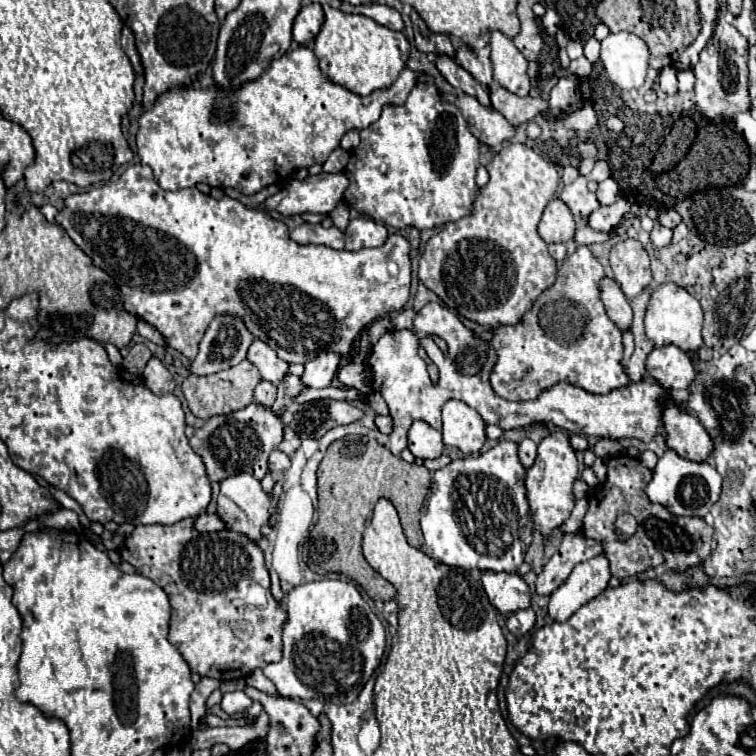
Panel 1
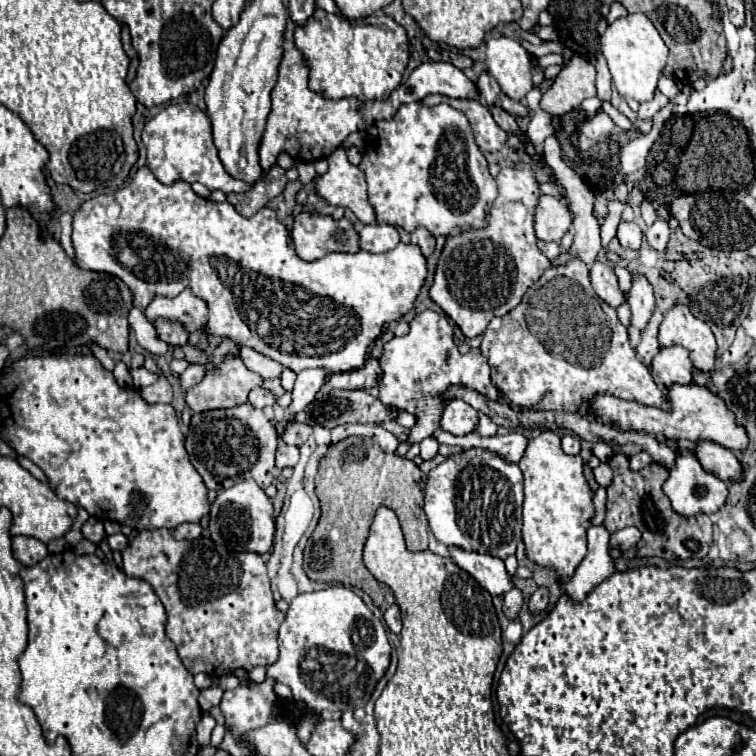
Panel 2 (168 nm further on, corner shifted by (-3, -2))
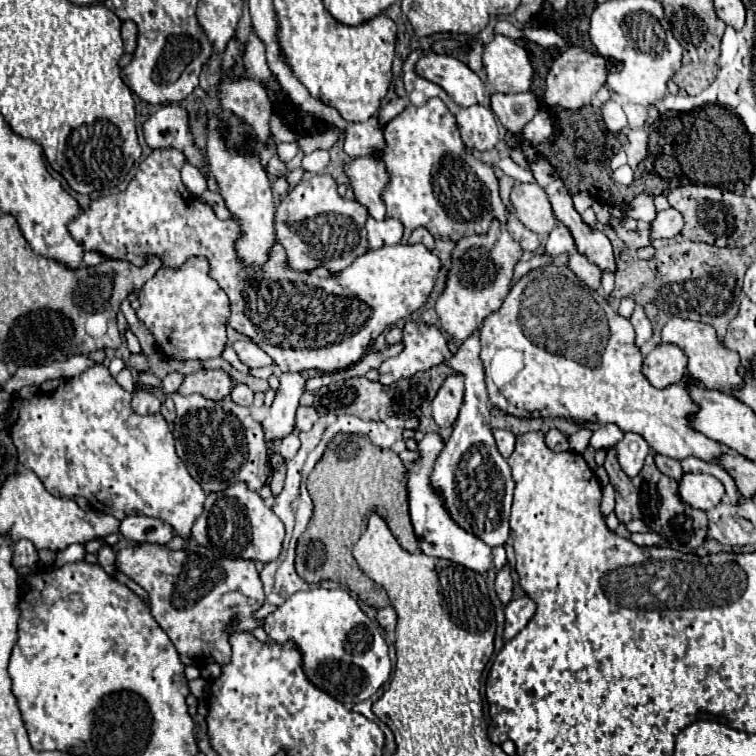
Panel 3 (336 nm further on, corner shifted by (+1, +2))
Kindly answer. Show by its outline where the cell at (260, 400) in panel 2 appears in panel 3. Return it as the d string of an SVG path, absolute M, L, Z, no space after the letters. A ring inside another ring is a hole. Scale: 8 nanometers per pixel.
M235 385L233 393L231 393L231 399L237 403L237 405L251 405L253 403L253 391L247 387L247 385Z

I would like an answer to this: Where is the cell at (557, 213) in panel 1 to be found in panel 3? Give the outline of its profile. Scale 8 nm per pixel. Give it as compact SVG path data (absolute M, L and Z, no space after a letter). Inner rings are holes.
M515 183L511 201L517 219L529 231L549 235L557 227L557 217L551 209L549 197L537 183Z

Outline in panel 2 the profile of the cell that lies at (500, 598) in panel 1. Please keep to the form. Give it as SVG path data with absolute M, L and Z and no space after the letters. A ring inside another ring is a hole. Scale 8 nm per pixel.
M449 547L449 555L453 557L457 567L465 569L491 595L503 595L513 587L511 577L505 571L505 563L499 557L477 551L465 551L459 547Z

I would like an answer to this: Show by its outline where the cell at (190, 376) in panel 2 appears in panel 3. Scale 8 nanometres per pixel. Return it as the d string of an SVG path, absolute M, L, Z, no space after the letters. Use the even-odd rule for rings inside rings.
M177 371L169 373L169 375L161 381L161 391L163 391L163 393L175 393L175 391L181 387L181 381L183 381L183 379L185 379L183 373L177 373Z

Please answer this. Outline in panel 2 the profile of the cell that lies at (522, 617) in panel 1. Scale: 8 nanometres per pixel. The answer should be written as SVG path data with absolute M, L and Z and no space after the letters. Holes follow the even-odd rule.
M513 587L511 591L505 593L505 597L503 597L503 613L509 619L515 619L517 617L521 605L523 605L523 595L521 595L521 591L517 587Z

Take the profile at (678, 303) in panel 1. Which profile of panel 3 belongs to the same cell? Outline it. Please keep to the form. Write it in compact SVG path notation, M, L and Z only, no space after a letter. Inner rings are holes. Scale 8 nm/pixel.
M673 317L663 325L663 333L661 333L665 343L673 343L679 345L687 359L689 359L689 373L691 377L699 379L707 389L737 389L741 387L741 377L737 375L737 367L739 367L739 355L735 351L729 351L727 347L723 347L717 341L715 329L707 323L697 323L697 321L689 321L689 319L679 319Z

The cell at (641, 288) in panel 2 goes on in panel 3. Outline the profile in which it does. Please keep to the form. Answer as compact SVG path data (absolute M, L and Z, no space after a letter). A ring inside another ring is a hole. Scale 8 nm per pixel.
M637 305L637 307L635 307L635 311L633 311L633 315L629 317L629 321L631 321L631 325L633 325L635 333L637 333L635 343L641 347L641 345L643 345L643 343L647 343L647 341L651 339L651 335L653 335L651 323L649 323L649 319L645 317L645 309L643 309L641 305Z

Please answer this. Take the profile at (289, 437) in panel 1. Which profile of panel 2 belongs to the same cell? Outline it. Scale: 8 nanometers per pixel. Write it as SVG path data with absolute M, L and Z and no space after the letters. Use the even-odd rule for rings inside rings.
M289 421L289 423L285 425L285 431L283 431L281 439L283 439L285 443L289 443L289 445L301 445L301 443L307 441L307 437L309 437L311 433L313 433L311 425L307 425L307 423L297 423L297 421Z

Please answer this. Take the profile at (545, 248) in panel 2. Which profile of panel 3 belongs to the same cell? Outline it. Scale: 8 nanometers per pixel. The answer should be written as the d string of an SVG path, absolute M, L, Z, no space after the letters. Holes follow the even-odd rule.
M439 97L429 99L421 107L407 105L403 113L399 113L383 127L383 135L385 135L385 147L381 149L379 157L387 167L389 181L381 191L381 201L387 207L387 217L401 221L405 229L413 231L417 227L425 227L433 237L451 239L451 241L459 241L461 237L469 237L469 235L485 235L491 219L497 217L501 223L505 223L513 239L521 243L523 251L537 251L541 247L541 237L525 229L515 215L507 213L499 197L497 175L487 163L467 153L467 147L461 141L461 133L457 133L457 121L453 121L453 113L449 113L447 105Z

